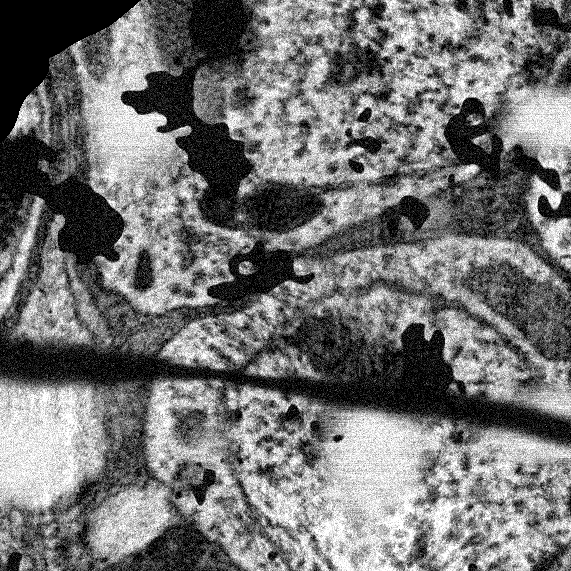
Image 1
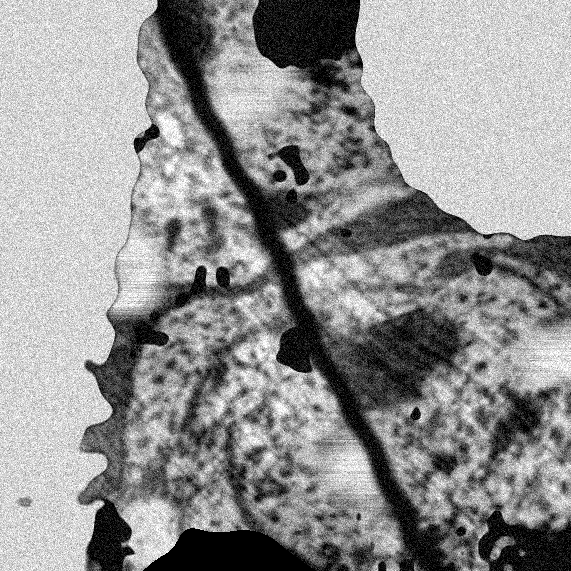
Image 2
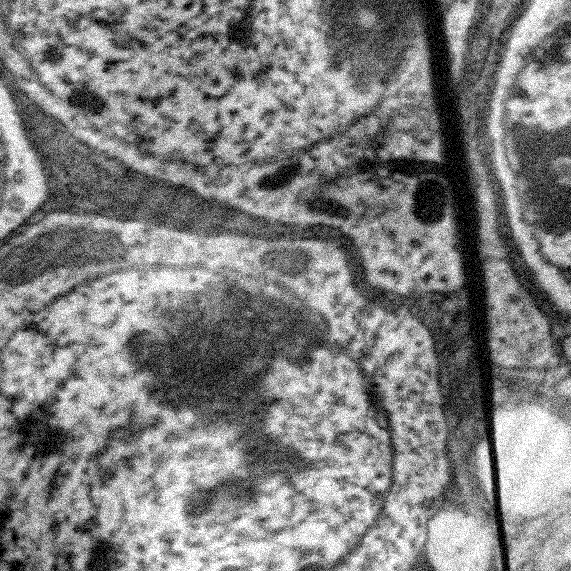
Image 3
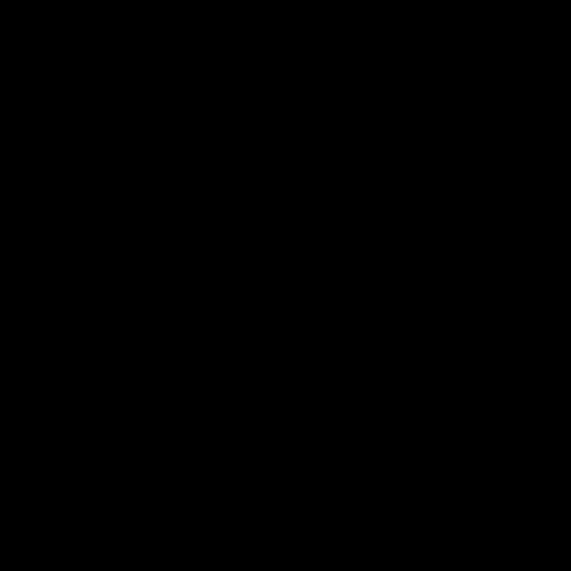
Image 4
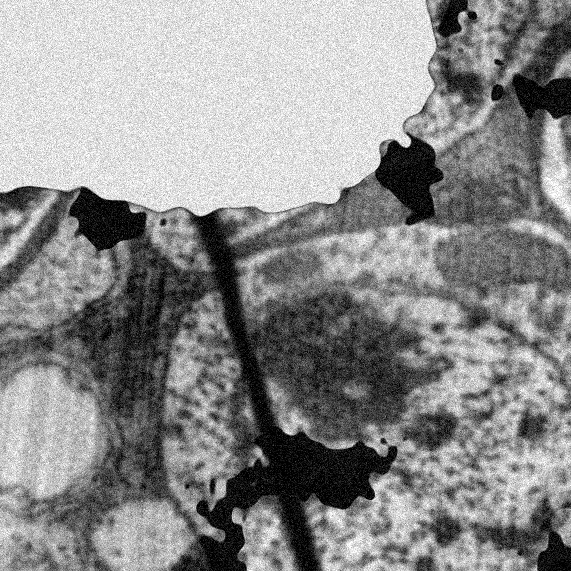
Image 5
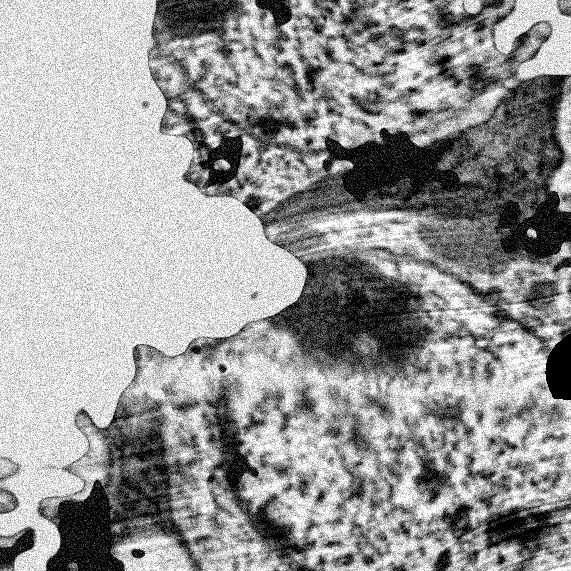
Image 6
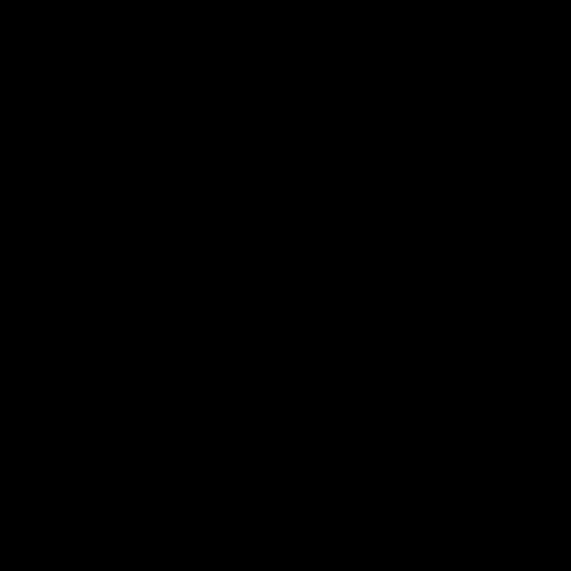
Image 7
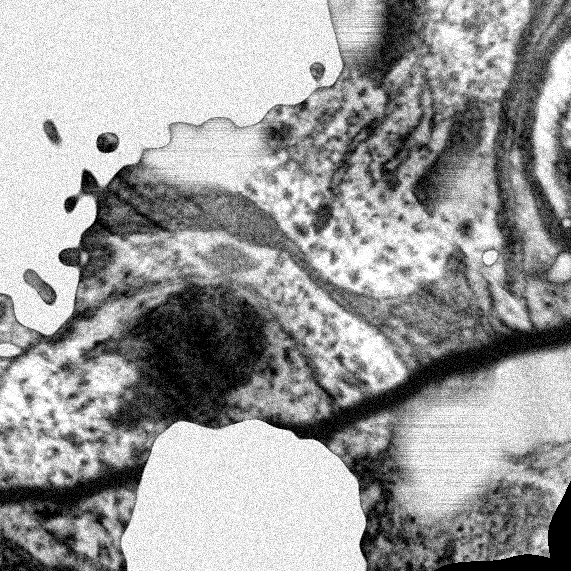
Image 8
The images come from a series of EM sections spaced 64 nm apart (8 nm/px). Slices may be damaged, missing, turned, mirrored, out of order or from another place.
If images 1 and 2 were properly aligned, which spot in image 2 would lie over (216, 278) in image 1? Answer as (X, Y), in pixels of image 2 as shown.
(239, 261)

